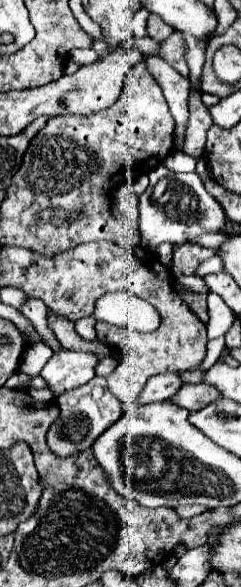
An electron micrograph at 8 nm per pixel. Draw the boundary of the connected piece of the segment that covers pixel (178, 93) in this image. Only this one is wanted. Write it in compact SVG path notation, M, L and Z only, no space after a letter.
M150 58L148 62L150 72L154 74L154 78L158 78L158 86L164 92L164 98L170 106L170 112L176 120L176 148L182 148L184 142L184 130L188 124L188 90L190 90L190 82L180 76L174 68L170 68L162 58Z

